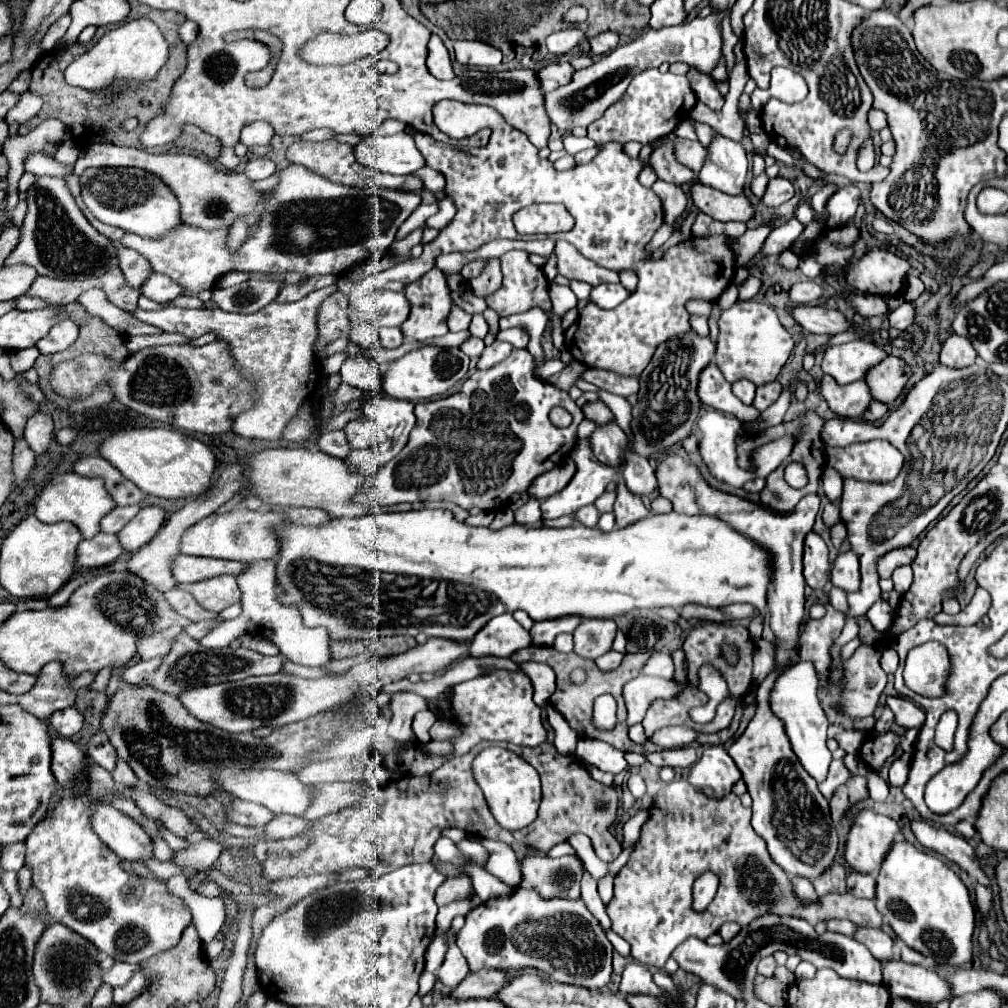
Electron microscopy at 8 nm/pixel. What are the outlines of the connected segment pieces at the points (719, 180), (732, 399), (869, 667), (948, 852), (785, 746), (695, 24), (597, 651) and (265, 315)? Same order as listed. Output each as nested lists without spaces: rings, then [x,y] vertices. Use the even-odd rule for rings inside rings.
[[[714,135],[706,151],[706,161],[696,173],[696,179],[702,185],[708,185],[722,193],[740,195],[748,173],[744,147],[724,135]]]
[[[714,361],[700,375],[698,395],[700,395],[704,405],[708,405],[708,407],[712,407],[716,411],[734,415],[736,419],[740,419],[744,423],[750,423],[760,415],[760,411],[756,411],[752,405],[744,405],[732,393],[732,385],[722,377],[722,373],[716,367]]]
[[[887,643],[860,645],[856,653],[844,663],[846,687],[842,691],[842,697],[844,711],[850,717],[874,715],[878,699],[886,687],[886,673],[880,669],[880,657],[887,647]]]
[[[910,821],[910,827],[912,827],[912,833],[916,835],[916,839],[920,841],[922,847],[954,861],[960,869],[964,869],[978,883],[982,883],[986,887],[990,885],[990,879],[978,867],[976,855],[964,837],[950,833],[944,827],[934,827],[934,825],[924,823],[924,821]]]
[[[780,671],[770,673],[758,685],[758,709],[746,731],[728,749],[742,779],[752,795],[752,827],[766,841],[770,857],[786,873],[818,879],[834,863],[838,851],[838,833],[830,819],[828,801],[816,787],[816,781],[798,763],[780,719],[768,707],[768,693]]]
[[[712,13],[706,19],[692,19],[688,25],[682,27],[648,29],[628,45],[616,47],[614,51],[606,53],[600,61],[596,61],[588,69],[576,71],[574,79],[568,85],[552,93],[546,93],[546,111],[550,121],[562,131],[570,131],[574,127],[588,127],[594,119],[602,117],[602,113],[614,101],[618,101],[618,97],[628,89],[632,77],[636,77],[648,67],[660,67],[660,63],[664,61],[666,63],[682,61],[694,65],[704,73],[710,73],[722,55],[722,37],[720,37],[722,17],[724,13]]]
[[[588,617],[574,631],[574,651],[580,657],[596,659],[610,651],[616,635],[616,623],[612,619]]]
[[[324,287],[308,293],[294,303],[270,303],[252,315],[226,313],[222,309],[180,309],[168,307],[162,311],[142,311],[136,309],[134,317],[150,323],[162,331],[182,333],[190,339],[214,333],[218,341],[226,341],[230,347],[230,357],[244,379],[254,381],[254,405],[252,409],[240,413],[234,419],[232,431],[246,439],[282,439],[286,425],[298,415],[306,399],[316,387],[318,365],[314,355],[314,345],[318,339],[316,311],[320,303],[334,293],[336,287]]]

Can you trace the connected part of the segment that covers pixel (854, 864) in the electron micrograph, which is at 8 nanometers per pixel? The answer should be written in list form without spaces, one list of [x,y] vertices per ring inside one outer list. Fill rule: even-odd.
[[[862,809],[848,831],[844,845],[846,863],[860,873],[876,873],[896,833],[898,823],[894,819]]]

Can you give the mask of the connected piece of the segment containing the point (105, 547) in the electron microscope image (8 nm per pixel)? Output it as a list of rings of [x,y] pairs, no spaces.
[[[98,533],[98,537],[80,541],[76,549],[76,565],[80,567],[102,567],[112,563],[122,553],[116,535]]]

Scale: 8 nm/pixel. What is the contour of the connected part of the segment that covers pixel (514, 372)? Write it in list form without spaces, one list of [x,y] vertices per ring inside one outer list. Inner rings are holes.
[[[514,349],[512,355],[510,355],[506,361],[500,361],[498,365],[494,365],[494,367],[490,367],[490,369],[484,369],[484,371],[478,371],[478,373],[470,375],[470,377],[464,381],[464,385],[462,385],[464,389],[460,389],[458,393],[454,393],[454,395],[450,395],[450,397],[444,397],[444,399],[436,399],[436,401],[420,401],[420,403],[416,405],[416,409],[414,409],[414,415],[416,415],[418,421],[416,421],[416,427],[414,427],[412,433],[410,433],[410,439],[408,439],[406,447],[404,447],[390,463],[386,463],[384,467],[380,467],[378,473],[376,473],[370,481],[366,481],[366,489],[362,489],[362,493],[358,493],[360,497],[354,497],[354,501],[358,501],[358,505],[366,505],[366,507],[384,507],[384,505],[396,505],[396,503],[404,503],[404,501],[406,501],[406,503],[416,503],[416,501],[450,501],[450,503],[460,505],[460,507],[466,509],[466,511],[472,509],[472,507],[478,507],[478,509],[482,509],[482,511],[500,511],[500,509],[504,509],[504,503],[510,505],[510,497],[512,497],[514,493],[528,493],[528,487],[532,485],[532,481],[534,481],[538,475],[550,471],[554,465],[558,465],[558,461],[562,461],[562,457],[564,457],[564,447],[570,445],[570,451],[572,451],[572,447],[576,445],[576,427],[578,427],[580,421],[584,419],[582,409],[568,397],[566,391],[562,391],[562,389],[550,385],[548,381],[536,379],[536,377],[532,375],[532,371],[534,371],[534,357],[528,353],[528,349]],[[556,405],[558,405],[558,407],[564,407],[564,409],[574,417],[574,421],[572,421],[570,427],[558,429],[558,427],[554,427],[554,425],[550,423],[548,413],[550,413],[550,409],[556,407]]]

